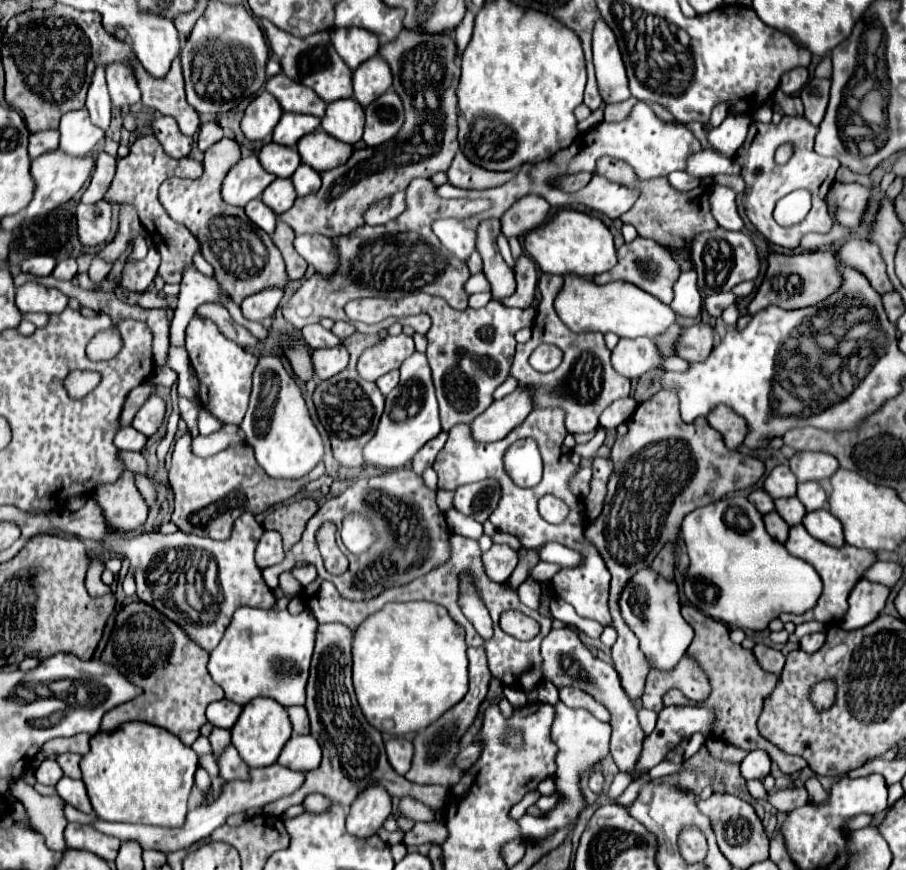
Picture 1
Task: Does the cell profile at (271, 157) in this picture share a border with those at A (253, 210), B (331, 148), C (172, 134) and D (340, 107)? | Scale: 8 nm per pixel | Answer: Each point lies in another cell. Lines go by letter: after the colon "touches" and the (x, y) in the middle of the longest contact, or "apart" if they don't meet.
A: apart
B: touches (299, 154)
C: apart
D: apart

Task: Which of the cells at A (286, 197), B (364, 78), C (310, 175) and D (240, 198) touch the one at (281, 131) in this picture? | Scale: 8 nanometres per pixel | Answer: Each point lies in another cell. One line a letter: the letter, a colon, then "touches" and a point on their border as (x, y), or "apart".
A: apart
B: apart
C: apart
D: apart

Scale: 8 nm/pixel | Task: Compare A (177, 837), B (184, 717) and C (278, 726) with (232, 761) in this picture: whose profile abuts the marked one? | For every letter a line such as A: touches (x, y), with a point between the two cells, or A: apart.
A: touches (240, 778)
B: apart
C: touches (239, 755)

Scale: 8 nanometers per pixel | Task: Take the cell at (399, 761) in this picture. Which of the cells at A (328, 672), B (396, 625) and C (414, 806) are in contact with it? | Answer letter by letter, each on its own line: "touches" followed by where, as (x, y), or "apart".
A: touches (389, 760)
B: touches (396, 736)
C: apart

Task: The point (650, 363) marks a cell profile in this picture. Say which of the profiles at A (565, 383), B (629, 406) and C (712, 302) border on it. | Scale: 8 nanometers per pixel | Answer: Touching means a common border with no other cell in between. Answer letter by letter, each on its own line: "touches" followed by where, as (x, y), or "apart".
A: touches (616, 371)
B: apart
C: apart

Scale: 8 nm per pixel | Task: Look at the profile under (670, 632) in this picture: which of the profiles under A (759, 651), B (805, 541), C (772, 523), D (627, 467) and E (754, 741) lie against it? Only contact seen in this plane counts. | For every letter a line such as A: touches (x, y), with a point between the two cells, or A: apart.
A: apart
B: apart
C: apart
D: touches (627, 623)
E: touches (687, 623)

